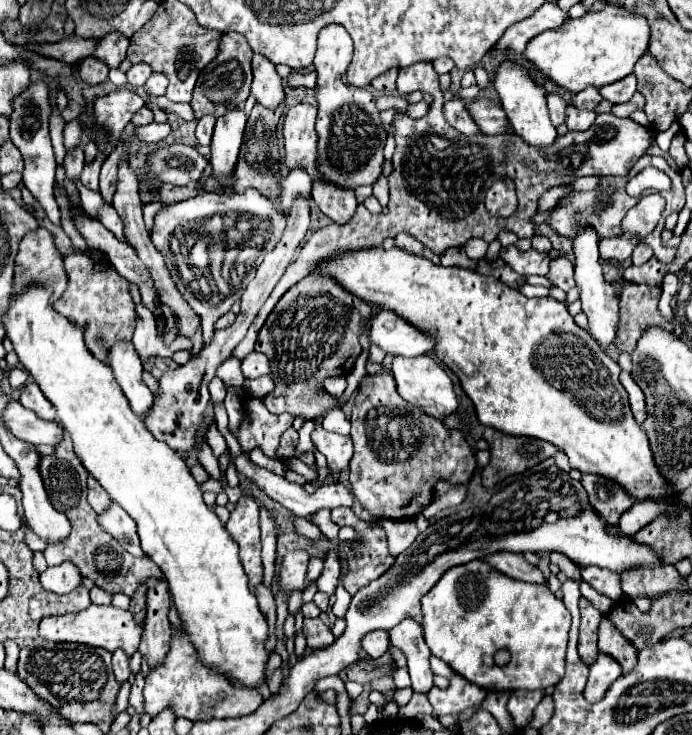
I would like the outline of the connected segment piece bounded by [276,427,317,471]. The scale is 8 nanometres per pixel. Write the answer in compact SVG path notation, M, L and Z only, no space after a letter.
M290 427L290 429L288 429L284 435L282 435L282 439L280 439L280 447L278 447L278 453L276 453L276 455L278 455L280 459L286 459L286 457L295 457L301 461L305 461L307 457L307 462L304 463L317 471L314 454L312 452L298 453L296 451L296 443L298 443L298 431Z

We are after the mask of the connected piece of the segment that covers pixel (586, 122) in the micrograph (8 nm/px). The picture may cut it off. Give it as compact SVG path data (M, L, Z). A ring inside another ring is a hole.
M574 105L566 107L566 127L572 129L572 131L584 131L584 129L588 129L594 119L596 119L594 111L578 109Z

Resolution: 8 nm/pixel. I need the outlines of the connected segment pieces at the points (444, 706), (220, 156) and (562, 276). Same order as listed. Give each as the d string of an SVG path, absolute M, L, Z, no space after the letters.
M455 674L449 680L448 689L440 689L434 685L428 693L428 699L436 715L457 715L467 707L479 705L487 694L484 690Z
M232 109L224 117L216 121L214 135L212 135L212 153L210 153L210 163L212 163L212 175L216 175L220 181L232 175L234 163L238 159L238 151L242 145L242 135L246 127L246 113L244 109Z
M564 255L554 257L554 259L550 261L550 271L548 271L546 277L548 277L556 287L560 287L560 289L564 289L564 291L572 289L572 287L574 287L572 261L570 261L568 257L564 257Z

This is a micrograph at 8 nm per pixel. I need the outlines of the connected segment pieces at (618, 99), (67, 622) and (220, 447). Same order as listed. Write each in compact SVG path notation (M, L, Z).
M628 75L612 85L600 87L600 95L610 103L626 103L636 93L636 75Z
M90 605L88 609L76 613L76 615L56 615L56 617L44 617L40 621L40 635L54 643L84 643L92 647L104 647L108 651L124 649L126 655L132 655L140 645L140 625L134 623L132 613L118 609L118 607L100 607Z
M212 425L210 429L208 429L208 435L206 435L206 439L208 439L208 445L212 447L212 453L220 453L220 457L224 455L224 451L228 449L228 445L226 445L226 439L222 437L222 433L216 429L216 425Z

